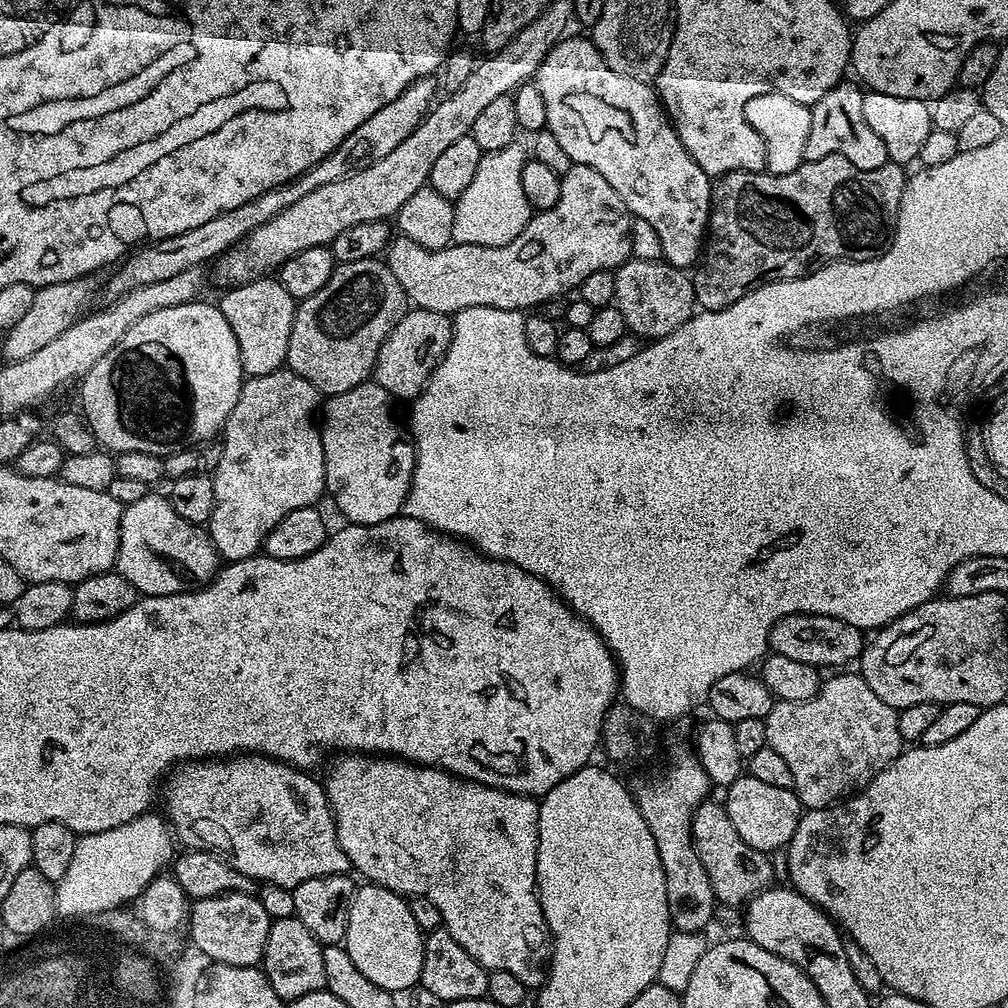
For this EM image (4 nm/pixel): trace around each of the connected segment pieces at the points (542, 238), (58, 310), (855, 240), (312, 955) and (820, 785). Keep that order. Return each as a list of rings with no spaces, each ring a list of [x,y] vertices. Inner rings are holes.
[[[573,164],[570,170],[566,170],[561,175],[560,185],[562,186],[562,194],[558,194],[558,202],[554,202],[554,206],[550,206],[550,210],[536,212],[529,219],[528,225],[522,230],[522,234],[518,234],[518,238],[514,238],[506,246],[478,246],[477,244],[457,244],[452,242],[444,249],[424,249],[417,242],[412,242],[400,234],[389,243],[386,249],[388,268],[394,274],[394,278],[398,278],[398,282],[402,286],[404,293],[407,294],[409,301],[417,308],[425,308],[426,310],[434,310],[445,314],[455,314],[466,310],[470,306],[490,306],[491,308],[510,310],[511,312],[539,309],[542,302],[546,302],[555,296],[564,296],[568,294],[571,288],[572,291],[579,289],[580,283],[586,278],[590,278],[590,274],[600,270],[613,271],[619,268],[620,265],[625,264],[632,256],[632,222],[634,217],[628,211],[626,202],[622,202],[622,198],[618,198],[618,193],[614,191],[614,186],[610,186],[610,182],[606,182],[606,178],[602,178],[602,174],[598,174],[598,170],[594,170],[590,166]]]
[[[79,276],[70,282],[58,282],[57,284],[45,284],[37,288],[34,294],[34,306],[26,314],[26,318],[14,322],[14,326],[3,333],[4,336],[4,360],[11,362],[30,358],[42,346],[47,346],[58,338],[71,324],[75,324],[81,316],[92,306],[92,299],[96,296],[96,284],[92,276]]]
[[[830,154],[826,158],[818,158],[811,162],[803,162],[790,174],[778,174],[772,176],[767,170],[762,172],[727,172],[712,184],[712,208],[708,212],[708,230],[702,255],[691,273],[696,303],[705,312],[717,312],[728,308],[738,298],[742,298],[747,292],[761,284],[773,284],[776,280],[800,280],[826,264],[831,264],[839,259],[872,260],[875,256],[881,256],[892,242],[892,234],[896,230],[896,219],[902,206],[902,194],[904,193],[904,181],[906,172],[901,165],[891,162],[881,166],[878,170],[858,170],[854,162],[846,162],[838,154]]]
[[[278,916],[273,919],[270,934],[266,942],[266,950],[262,961],[262,971],[270,986],[274,986],[274,994],[285,1002],[297,1000],[306,994],[314,994],[324,988],[326,969],[322,963],[325,945],[321,944],[297,916]]]
[[[855,671],[832,676],[821,683],[814,698],[802,702],[776,700],[770,714],[765,718],[767,747],[778,750],[778,755],[790,766],[794,774],[794,791],[805,809],[828,808],[841,800],[856,795],[873,780],[902,751],[902,741],[898,734],[897,709],[886,706],[870,686],[866,686],[863,676]]]

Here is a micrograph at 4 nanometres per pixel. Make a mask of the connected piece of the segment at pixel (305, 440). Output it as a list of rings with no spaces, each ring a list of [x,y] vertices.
[[[281,370],[274,374],[262,374],[261,376],[249,376],[245,379],[242,390],[238,394],[238,402],[234,406],[234,410],[230,414],[228,421],[224,423],[222,429],[222,441],[219,445],[220,457],[218,458],[218,466],[215,472],[211,473],[214,482],[214,510],[210,514],[206,525],[208,537],[212,539],[212,545],[216,547],[216,554],[221,561],[231,562],[233,560],[245,560],[251,556],[257,555],[261,551],[264,539],[270,534],[270,530],[274,530],[274,526],[278,526],[278,522],[282,522],[282,518],[286,518],[286,514],[290,514],[294,510],[302,510],[303,508],[313,507],[317,503],[316,499],[321,495],[325,495],[324,486],[324,451],[322,450],[322,442],[320,441],[321,429],[312,421],[312,415],[317,415],[318,404],[316,408],[316,400],[318,401],[318,393],[314,386],[310,386],[310,382],[306,382],[306,378],[302,378],[298,374],[294,374],[290,370]]]

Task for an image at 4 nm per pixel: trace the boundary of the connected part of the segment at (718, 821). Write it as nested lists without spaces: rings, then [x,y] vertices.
[[[705,802],[698,806],[692,819],[692,841],[696,843],[698,858],[702,858],[702,866],[706,866],[706,878],[710,878],[717,901],[724,904],[747,905],[760,892],[773,887],[772,864],[769,853],[759,852],[750,842],[742,842],[738,838],[738,830],[734,830],[734,822],[726,814],[723,803]]]

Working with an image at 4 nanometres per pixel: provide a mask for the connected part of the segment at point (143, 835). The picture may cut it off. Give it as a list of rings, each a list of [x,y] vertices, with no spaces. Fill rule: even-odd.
[[[149,810],[122,826],[114,826],[114,830],[102,830],[77,839],[74,858],[70,858],[70,870],[55,881],[56,911],[61,917],[89,918],[99,911],[129,905],[146,890],[151,880],[165,871],[174,856],[174,833],[169,821],[154,813]]]

